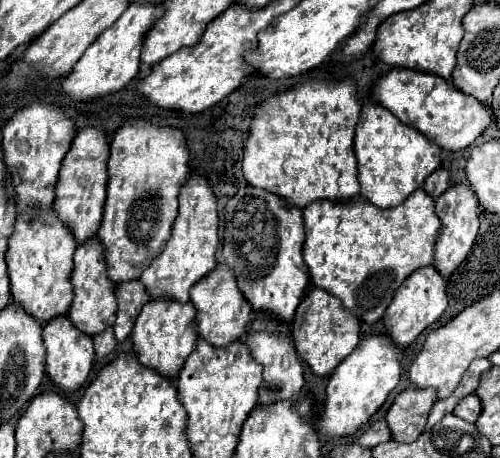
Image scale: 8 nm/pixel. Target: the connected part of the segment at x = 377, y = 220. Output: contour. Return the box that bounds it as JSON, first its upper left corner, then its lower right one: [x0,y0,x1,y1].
[303,187,441,323]

